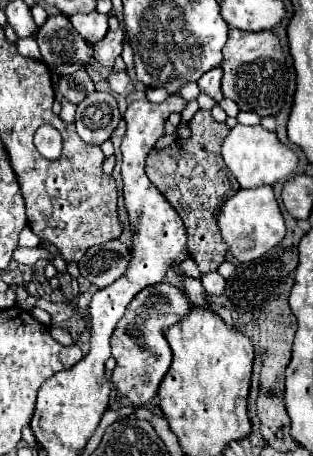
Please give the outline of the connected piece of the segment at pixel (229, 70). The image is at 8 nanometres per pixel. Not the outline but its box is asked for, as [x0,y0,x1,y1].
[223,28,297,116]

